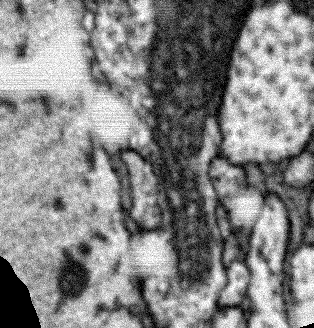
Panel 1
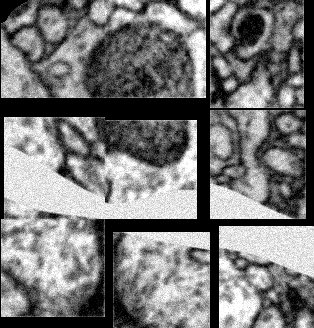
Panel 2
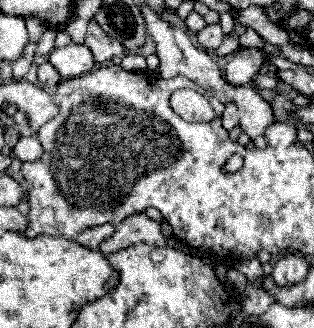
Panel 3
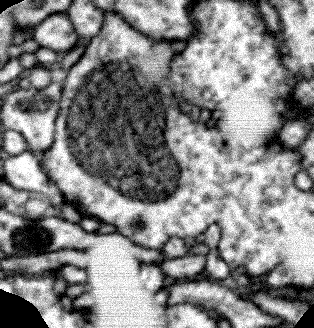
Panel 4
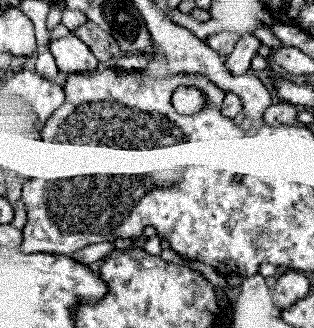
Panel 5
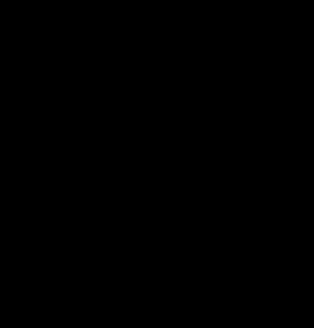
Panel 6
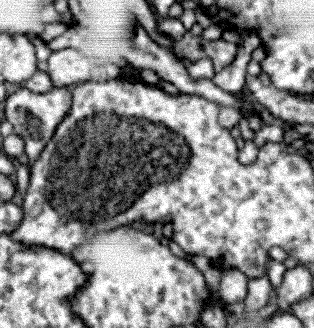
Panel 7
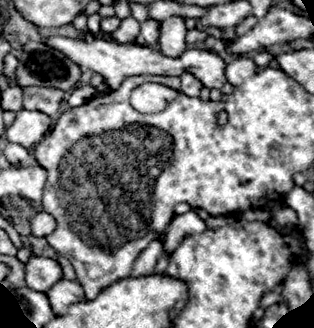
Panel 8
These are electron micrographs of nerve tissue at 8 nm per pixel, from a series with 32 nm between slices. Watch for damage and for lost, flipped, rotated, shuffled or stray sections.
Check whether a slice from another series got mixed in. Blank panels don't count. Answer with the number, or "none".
1

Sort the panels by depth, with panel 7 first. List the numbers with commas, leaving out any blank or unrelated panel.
7, 4, 5, 8, 3, 2

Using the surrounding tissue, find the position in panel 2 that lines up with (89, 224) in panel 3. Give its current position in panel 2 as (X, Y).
(77, 127)

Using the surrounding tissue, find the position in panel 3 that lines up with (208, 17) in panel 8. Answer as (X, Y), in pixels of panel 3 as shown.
(282, 71)

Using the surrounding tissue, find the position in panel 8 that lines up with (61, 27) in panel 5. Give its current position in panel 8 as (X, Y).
(6, 116)

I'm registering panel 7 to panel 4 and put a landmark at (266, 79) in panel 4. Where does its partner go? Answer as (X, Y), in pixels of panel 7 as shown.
(176, 302)

